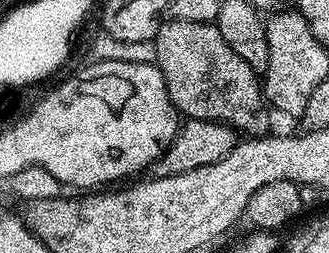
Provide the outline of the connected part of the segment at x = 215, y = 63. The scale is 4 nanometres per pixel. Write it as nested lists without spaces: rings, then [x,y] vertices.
[[[169,20],[160,26],[153,41],[156,46],[156,63],[164,74],[166,89],[175,108],[183,117],[228,124],[250,138],[265,136],[271,131],[271,113],[268,111],[263,81],[259,73],[255,72],[252,66],[248,66],[248,62],[244,62],[244,58],[240,58],[240,54],[236,54],[236,50],[232,50],[228,42],[224,42],[217,23],[204,20]]]

